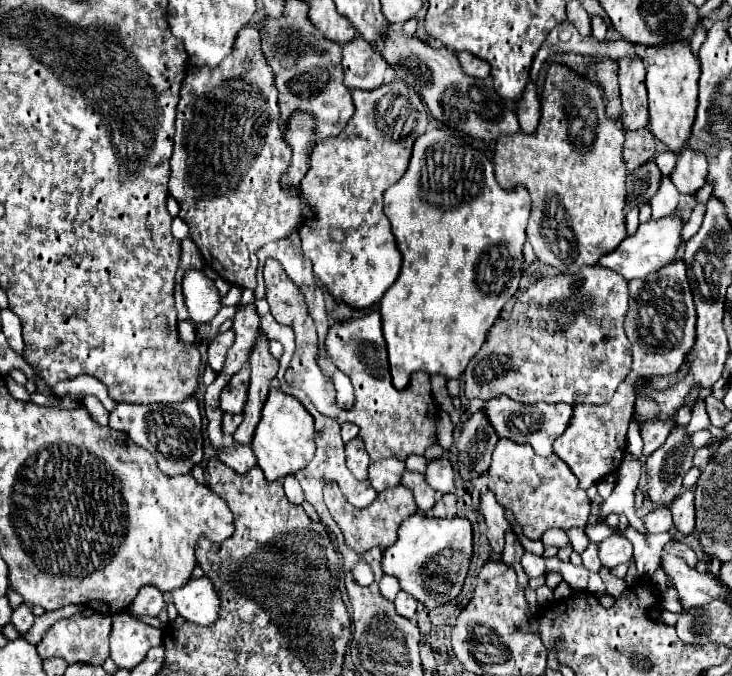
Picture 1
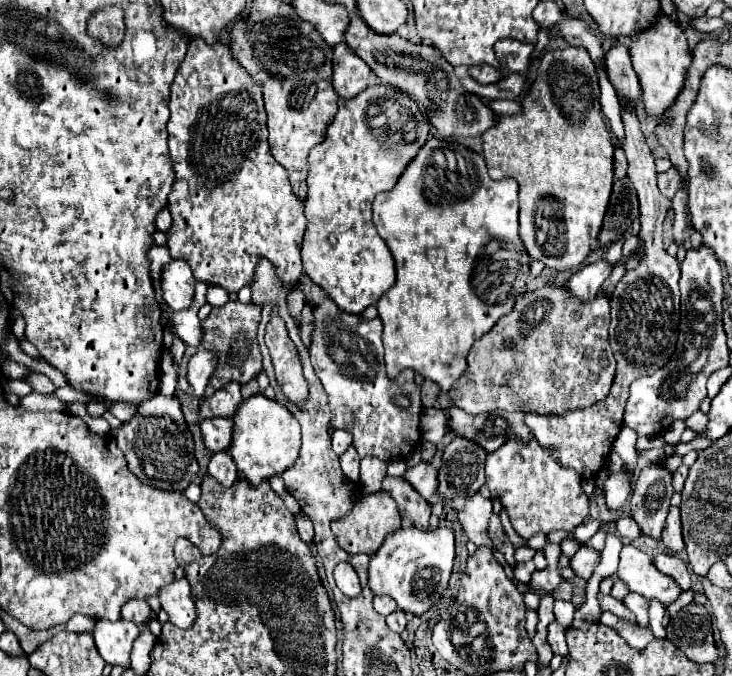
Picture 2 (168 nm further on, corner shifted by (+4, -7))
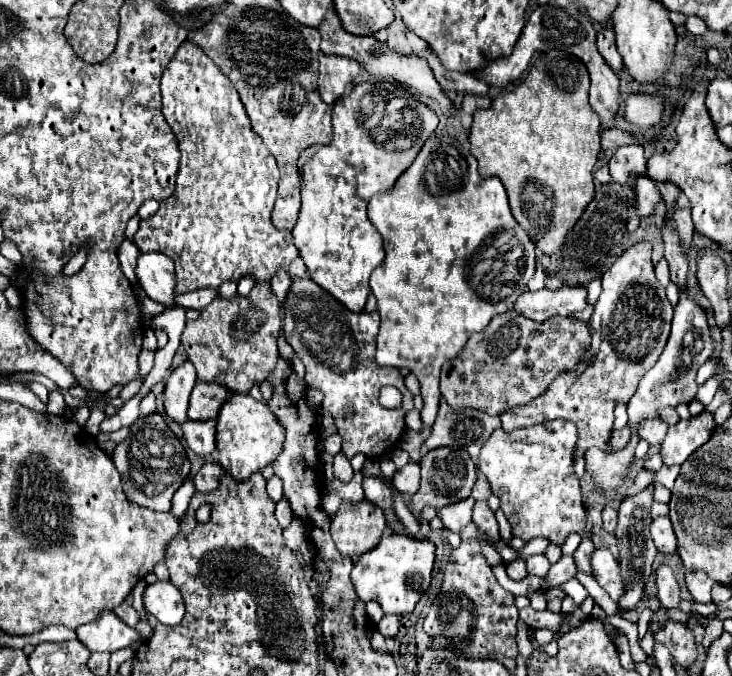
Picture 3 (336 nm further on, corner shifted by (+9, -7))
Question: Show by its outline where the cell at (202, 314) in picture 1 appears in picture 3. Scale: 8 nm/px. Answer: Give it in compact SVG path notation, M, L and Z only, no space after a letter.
M142 253L136 265L136 275L146 295L166 307L176 301L176 277L172 269L174 261L160 253Z

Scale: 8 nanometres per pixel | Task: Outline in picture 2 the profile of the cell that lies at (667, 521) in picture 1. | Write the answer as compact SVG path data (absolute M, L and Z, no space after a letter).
M621 515L619 521L617 521L617 531L627 541L633 541L633 539L641 537L641 529L637 529L637 523L631 517L623 517Z

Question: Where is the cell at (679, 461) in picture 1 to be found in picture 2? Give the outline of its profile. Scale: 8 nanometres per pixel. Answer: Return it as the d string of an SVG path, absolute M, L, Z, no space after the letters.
M651 463L639 473L631 493L631 517L643 535L651 539L661 537L671 495L671 473L667 473L659 463Z

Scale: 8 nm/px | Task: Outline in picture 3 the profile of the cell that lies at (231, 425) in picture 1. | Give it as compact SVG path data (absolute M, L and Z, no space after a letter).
M208 419L208 421L184 421L182 423L182 431L184 431L184 439L188 443L188 447L200 455L206 457L216 449L216 421Z

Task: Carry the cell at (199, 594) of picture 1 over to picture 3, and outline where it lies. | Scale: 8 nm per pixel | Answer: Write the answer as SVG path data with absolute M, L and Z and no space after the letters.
M156 581L144 591L148 615L154 615L162 625L178 625L184 617L184 601L180 591L170 581Z

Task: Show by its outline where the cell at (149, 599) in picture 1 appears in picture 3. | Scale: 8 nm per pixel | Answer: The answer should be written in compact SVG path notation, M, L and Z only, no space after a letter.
M122 603L122 605L118 605L116 609L114 609L114 613L124 621L124 623L128 623L130 627L136 627L136 623L138 623L138 615L136 615L136 611L132 609L132 605L130 603Z

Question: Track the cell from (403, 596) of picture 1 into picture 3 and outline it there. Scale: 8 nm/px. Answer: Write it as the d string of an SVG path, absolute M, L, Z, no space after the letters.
M384 615L382 621L376 625L376 629L384 635L384 637L396 637L398 629L400 629L400 617L398 615Z

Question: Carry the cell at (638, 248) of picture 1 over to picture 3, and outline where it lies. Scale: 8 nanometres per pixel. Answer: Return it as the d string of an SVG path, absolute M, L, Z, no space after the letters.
M562 285L558 289L540 289L536 293L530 291L522 293L516 299L514 309L534 321L546 321L554 315L568 317L570 313L584 311L586 297L588 297L586 287Z

